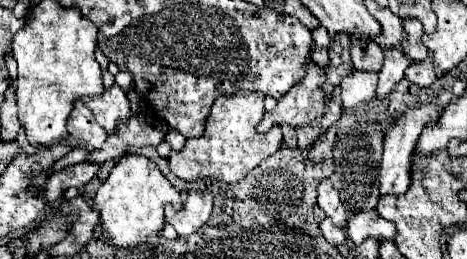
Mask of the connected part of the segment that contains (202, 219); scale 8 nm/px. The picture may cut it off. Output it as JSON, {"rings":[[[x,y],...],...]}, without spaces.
{"rings":[[[192,190],[180,210],[166,206],[166,220],[176,228],[178,236],[190,236],[206,224],[212,214],[212,192]]]}

